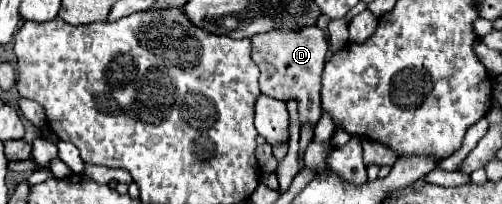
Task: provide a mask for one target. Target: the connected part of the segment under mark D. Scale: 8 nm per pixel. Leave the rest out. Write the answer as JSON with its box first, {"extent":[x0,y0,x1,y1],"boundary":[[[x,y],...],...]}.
{"extent":[251,26,327,126],"boundary":[[[309,26],[301,32],[283,30],[283,38],[265,38],[263,34],[257,34],[251,38],[253,42],[253,60],[261,70],[261,92],[267,96],[287,102],[289,98],[295,98],[299,102],[299,126],[311,124],[315,126],[321,118],[321,98],[319,98],[319,72],[325,64],[325,52],[327,52],[327,38],[321,28]]]}

